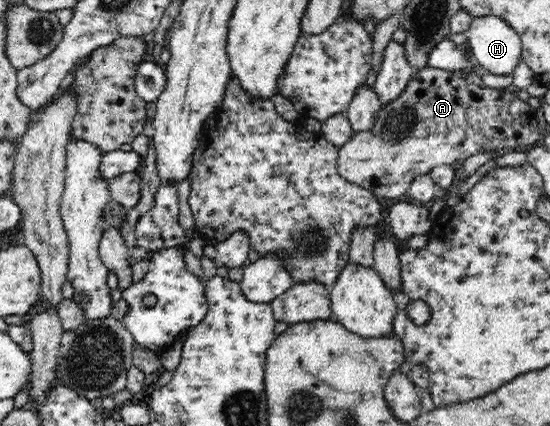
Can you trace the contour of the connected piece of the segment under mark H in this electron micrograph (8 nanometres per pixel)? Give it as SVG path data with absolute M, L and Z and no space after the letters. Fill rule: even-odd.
M494 16L473 19L465 35L472 56L488 73L510 77L522 62L520 36L501 19Z

